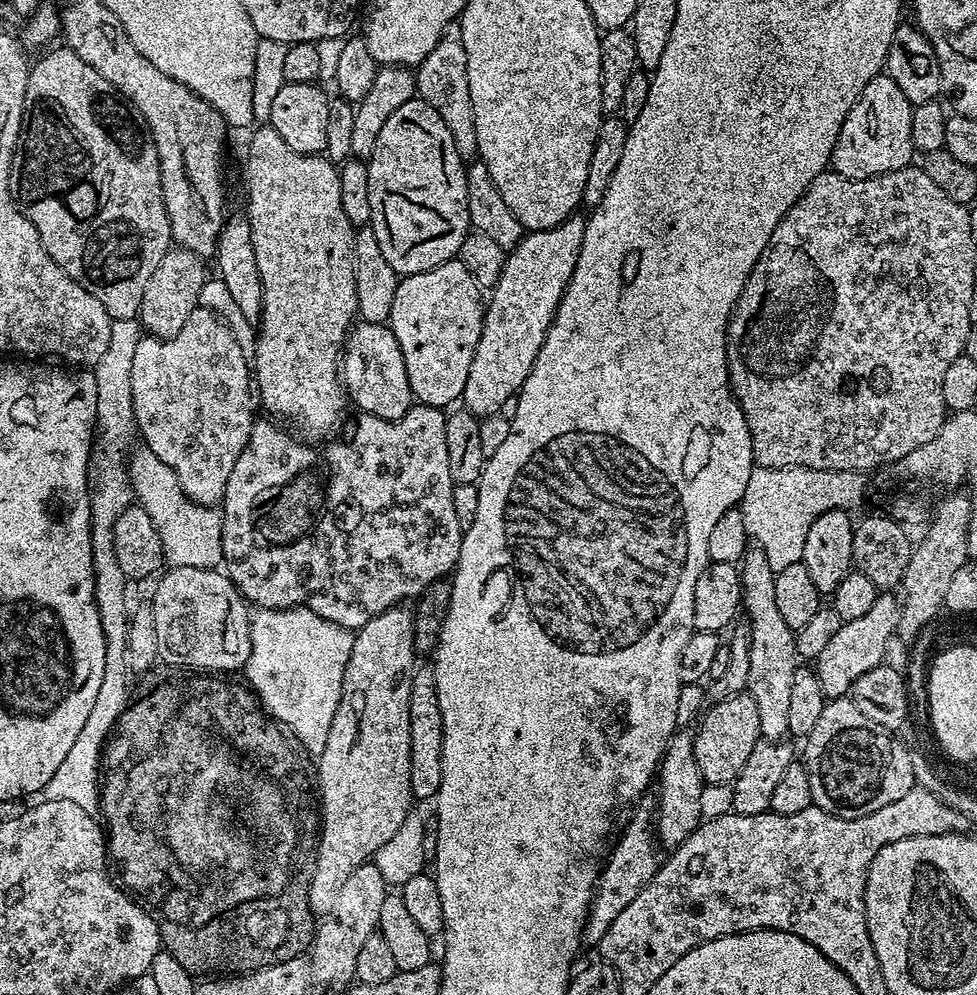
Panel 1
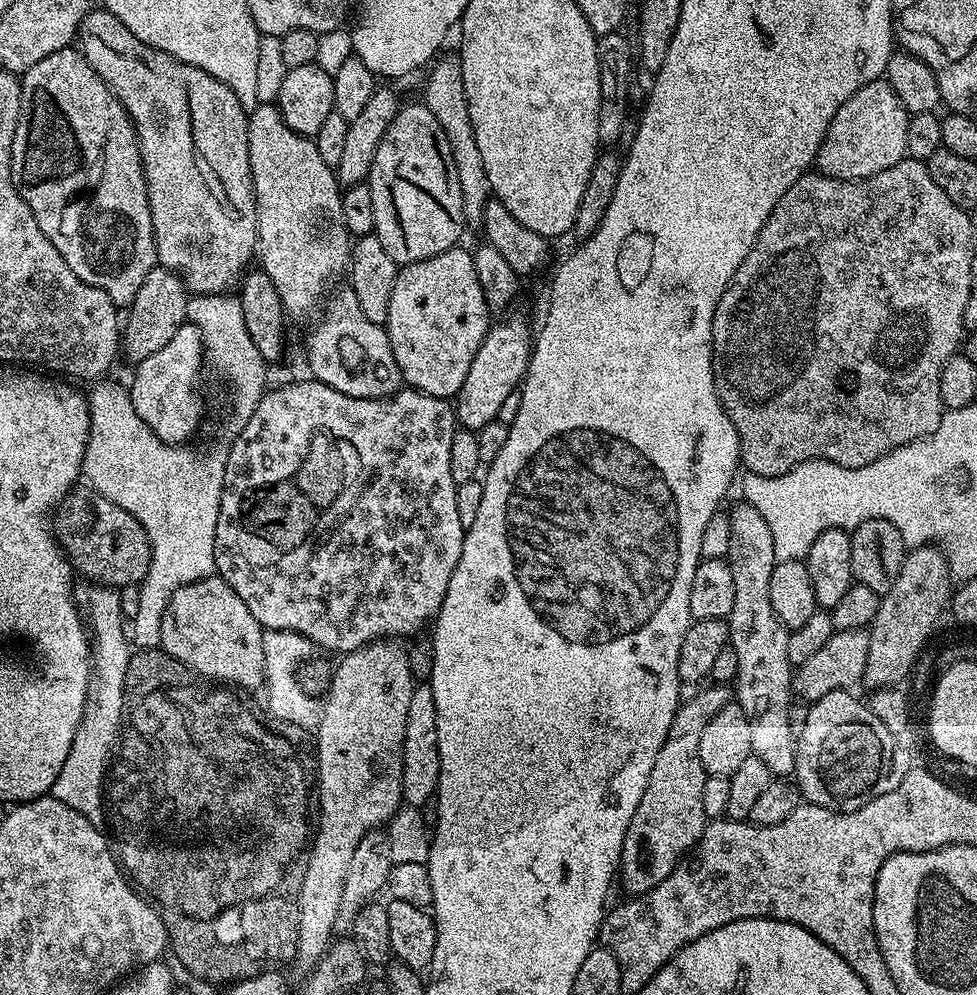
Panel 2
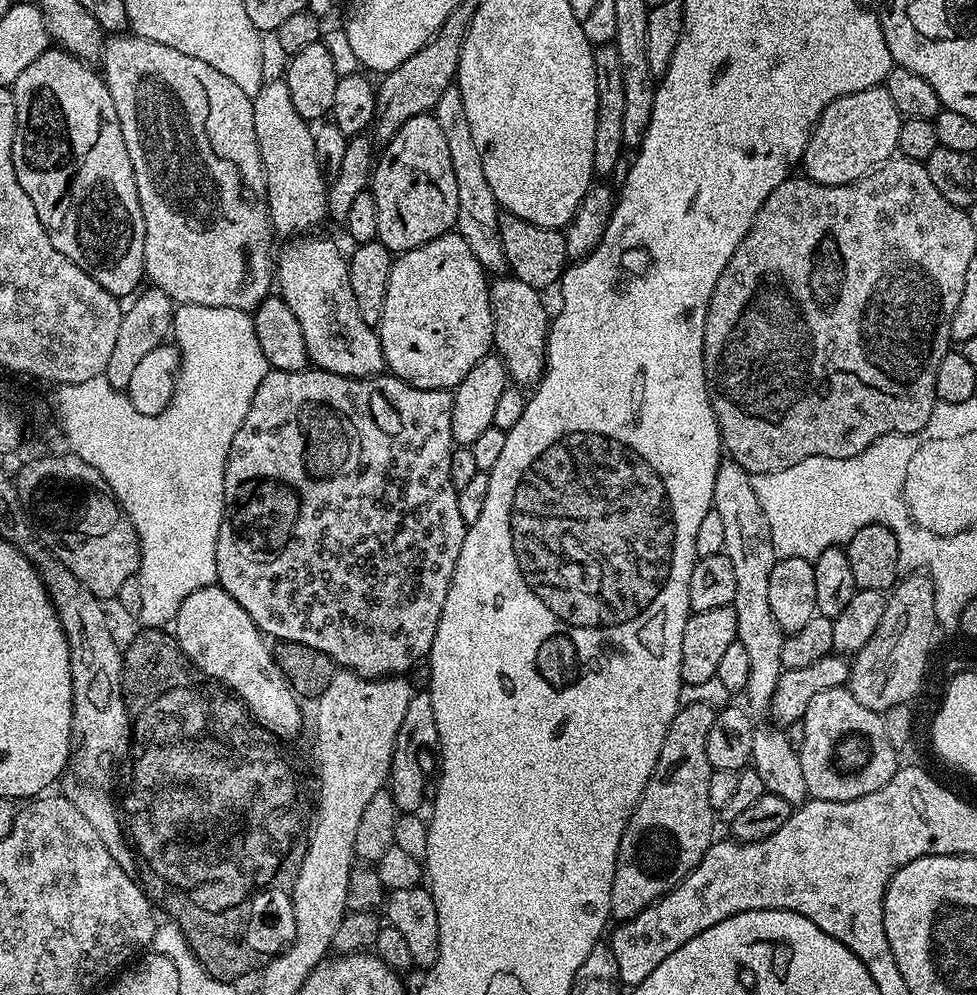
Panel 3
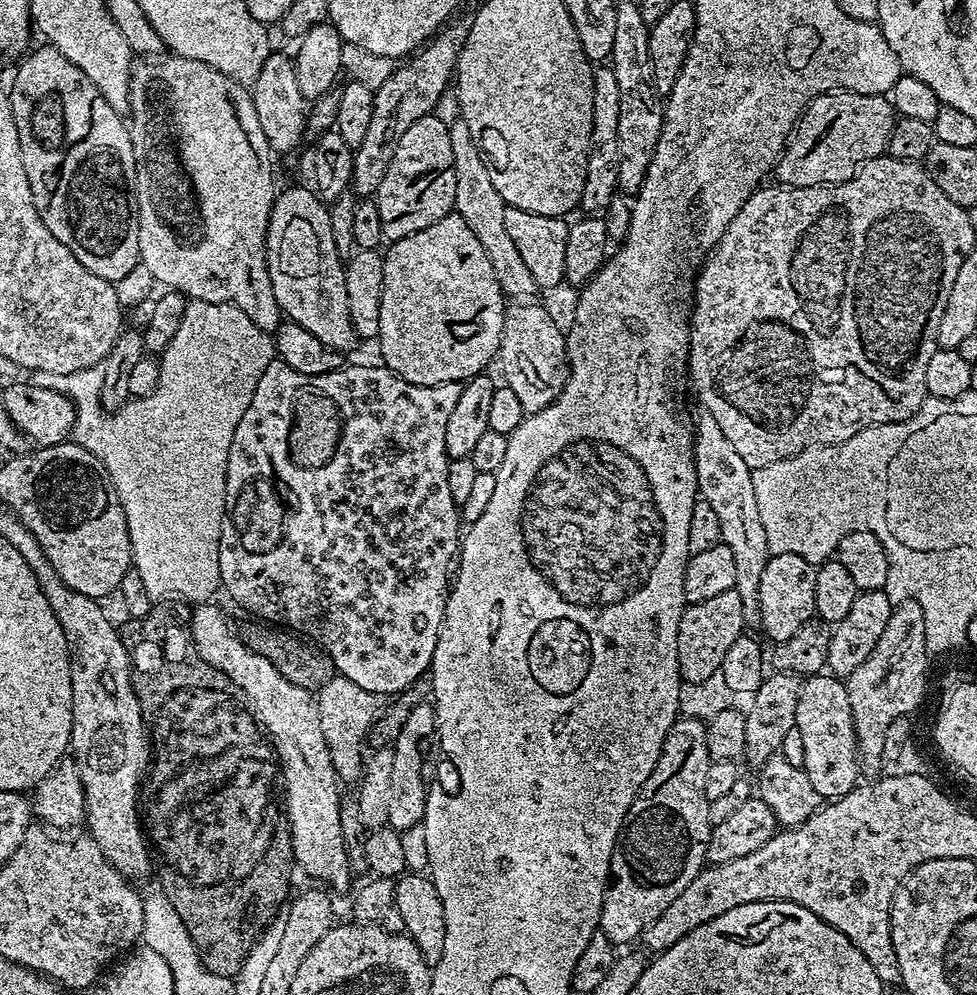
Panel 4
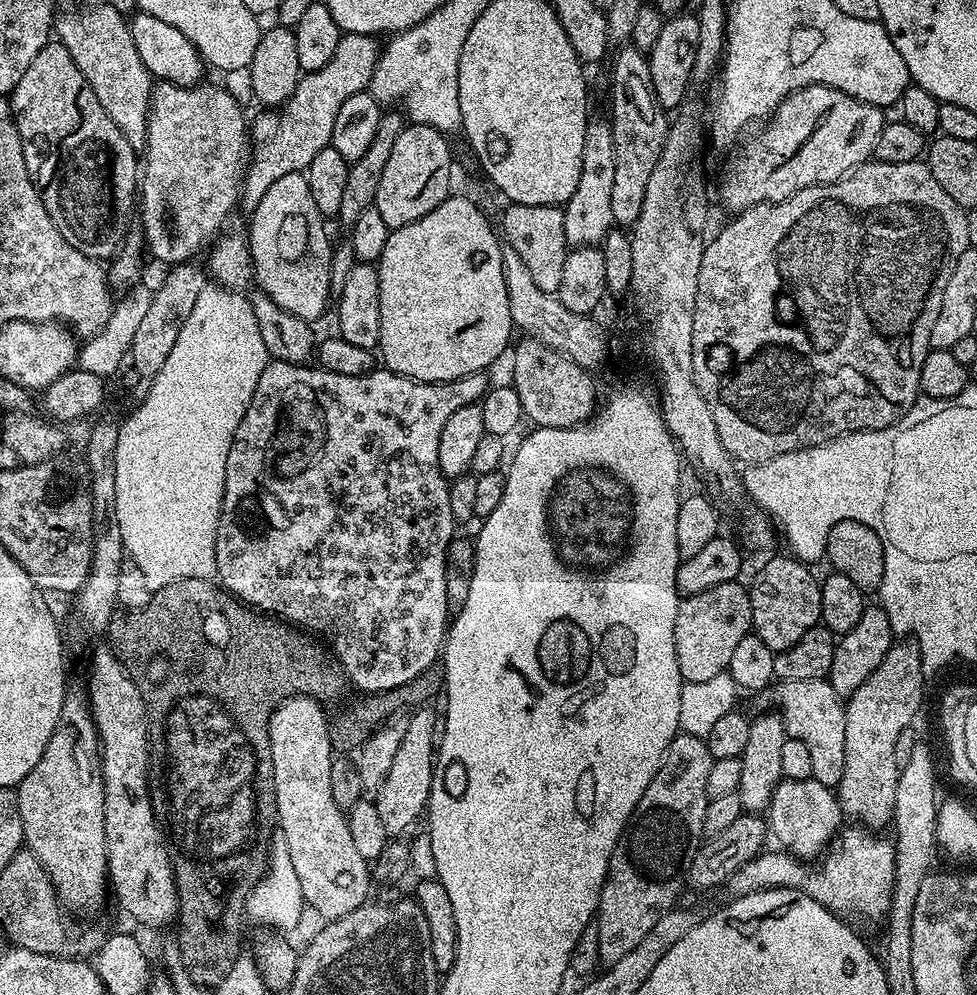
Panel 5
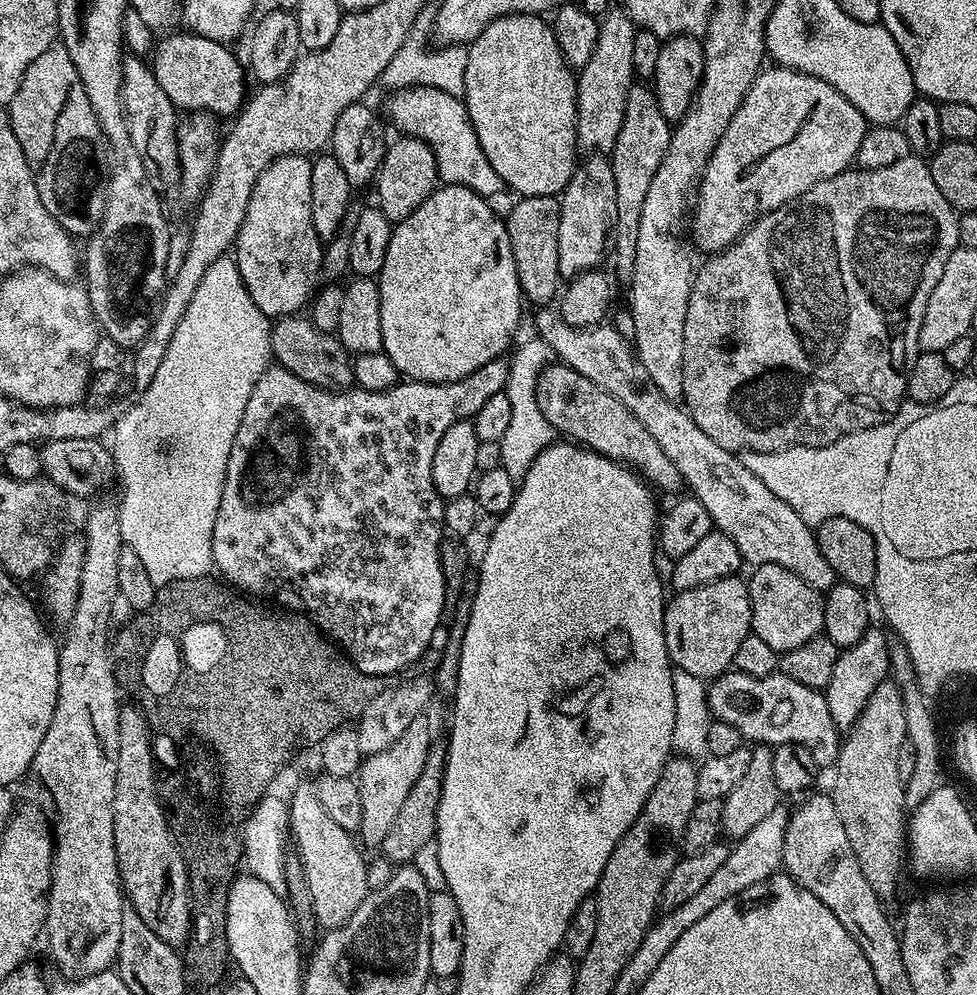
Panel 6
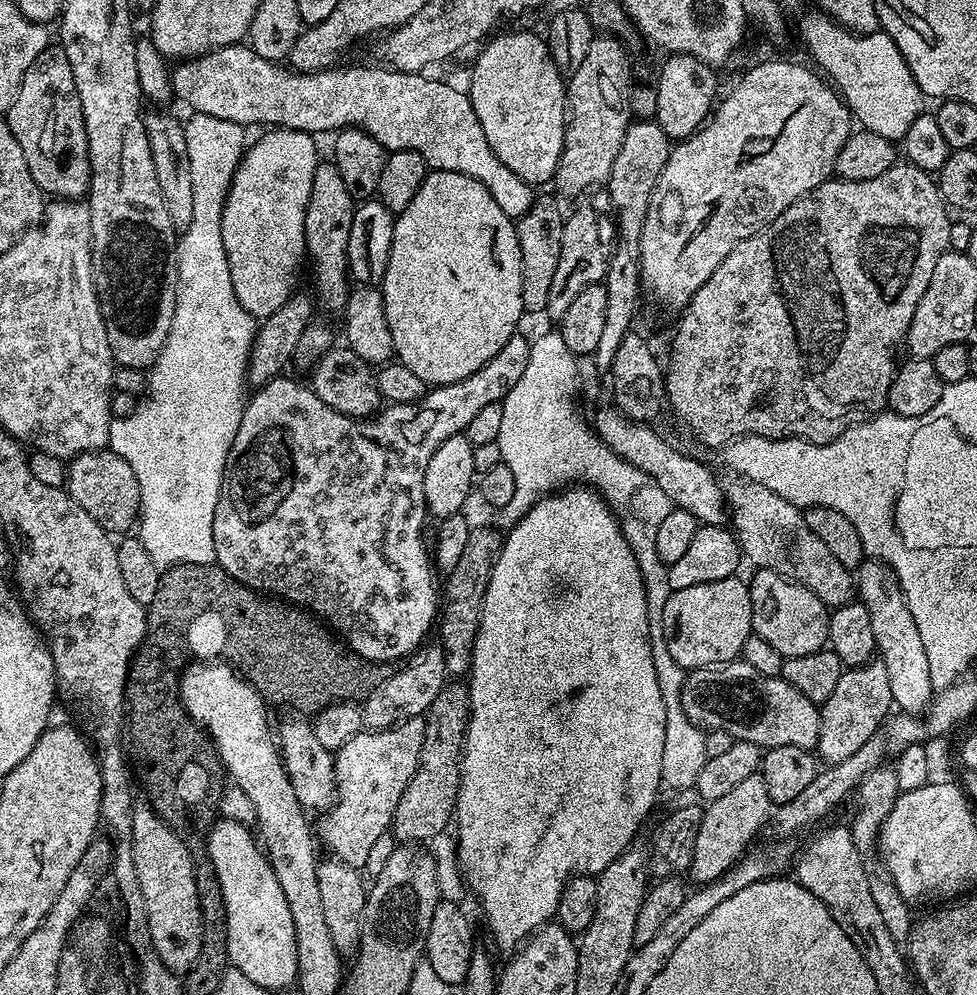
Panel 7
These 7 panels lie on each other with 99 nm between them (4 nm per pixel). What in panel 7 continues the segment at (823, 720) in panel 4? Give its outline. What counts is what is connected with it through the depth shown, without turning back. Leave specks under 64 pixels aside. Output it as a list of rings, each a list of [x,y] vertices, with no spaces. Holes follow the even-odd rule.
[[[734,659],[725,664],[715,664],[709,668],[694,668],[685,675],[682,694],[680,695],[682,710],[686,710],[686,718],[698,727],[707,731],[726,730],[733,740],[754,742],[761,750],[774,746],[798,746],[815,749],[820,729],[820,709],[806,694],[794,690],[780,676],[758,674],[754,666],[746,666],[742,659]]]

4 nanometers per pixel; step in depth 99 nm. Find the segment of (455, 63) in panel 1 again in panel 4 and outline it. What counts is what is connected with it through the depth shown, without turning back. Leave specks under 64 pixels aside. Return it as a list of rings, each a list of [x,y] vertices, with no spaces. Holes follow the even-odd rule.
[[[458,119],[448,125],[448,133],[450,147],[454,150],[454,210],[462,218],[466,218],[466,226],[470,226],[478,242],[482,242],[482,250],[486,250],[486,258],[490,258],[494,278],[498,278],[498,286],[505,297],[512,302],[531,301],[535,297],[532,295],[537,295],[538,292],[536,283],[534,278],[530,278],[530,270],[522,263],[510,234],[506,234],[506,205],[502,194],[494,190],[494,182],[490,182],[486,162],[474,138],[470,138],[470,126],[466,126],[464,120]]]

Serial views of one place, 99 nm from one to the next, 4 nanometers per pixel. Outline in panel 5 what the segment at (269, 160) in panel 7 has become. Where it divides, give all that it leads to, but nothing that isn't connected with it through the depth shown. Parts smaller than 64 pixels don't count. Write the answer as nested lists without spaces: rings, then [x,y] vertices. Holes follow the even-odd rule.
[[[304,172],[286,174],[262,194],[262,202],[251,209],[252,221],[248,224],[246,239],[252,255],[252,274],[259,291],[265,292],[282,310],[294,314],[309,322],[316,319],[328,308],[332,296],[330,290],[330,262],[332,261],[333,241],[328,241],[328,232],[324,229],[326,217],[318,210],[318,202],[310,195],[308,178]]]

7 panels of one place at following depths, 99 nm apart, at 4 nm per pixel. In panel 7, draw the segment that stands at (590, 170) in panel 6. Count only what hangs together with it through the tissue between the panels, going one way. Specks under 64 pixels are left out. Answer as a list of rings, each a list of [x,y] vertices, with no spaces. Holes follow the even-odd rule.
[[[596,190],[585,195],[579,201],[580,204],[571,213],[567,213],[564,229],[562,230],[562,254],[558,254],[558,267],[554,269],[554,283],[550,285],[550,302],[546,309],[547,315],[552,315],[552,320],[559,322],[566,309],[586,290],[586,286],[594,286],[603,281],[608,273],[608,263],[612,257],[614,241],[616,239],[616,221],[612,213],[612,202],[608,199],[608,193],[604,190]]]

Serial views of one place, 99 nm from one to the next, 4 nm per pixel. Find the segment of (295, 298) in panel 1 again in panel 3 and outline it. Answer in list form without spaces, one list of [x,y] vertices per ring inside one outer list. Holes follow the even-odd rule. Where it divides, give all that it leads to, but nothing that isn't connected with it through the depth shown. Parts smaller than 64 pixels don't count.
[[[283,79],[267,81],[258,90],[258,94],[252,97],[252,109],[254,110],[254,138],[258,142],[258,154],[262,154],[262,166],[264,167],[264,177],[266,178],[266,186],[268,187],[268,219],[272,221],[272,227],[277,233],[280,232],[284,238],[292,238],[297,234],[307,233],[315,224],[325,223],[328,214],[328,184],[326,178],[322,174],[322,170],[318,166],[318,158],[314,158],[314,131],[313,125],[302,118],[302,114],[298,114],[298,110],[294,110],[294,102],[290,99],[290,90],[287,83]]]

